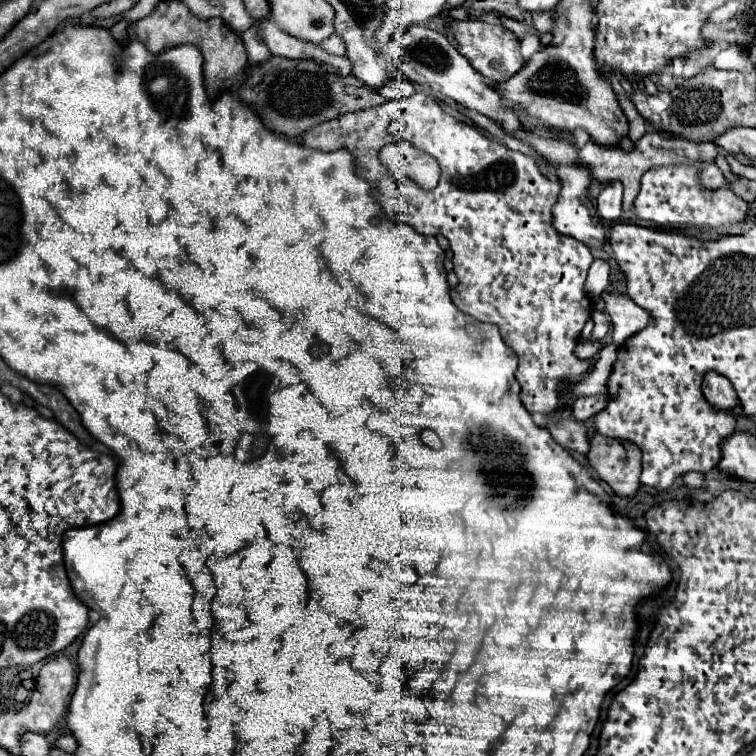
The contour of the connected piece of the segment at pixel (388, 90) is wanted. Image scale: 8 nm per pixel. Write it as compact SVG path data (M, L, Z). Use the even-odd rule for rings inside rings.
M395 77L379 93L385 99L405 99L405 97L411 97L415 93L415 85L409 83L409 79L405 79L405 77Z

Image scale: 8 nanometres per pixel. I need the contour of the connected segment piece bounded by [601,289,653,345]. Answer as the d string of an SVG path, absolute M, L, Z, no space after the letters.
M607 289L607 291L603 291L601 299L605 301L605 311L607 311L607 315L611 317L611 323L613 323L615 345L625 343L625 339L643 331L653 321L649 311L641 309L625 293L617 293L613 289Z

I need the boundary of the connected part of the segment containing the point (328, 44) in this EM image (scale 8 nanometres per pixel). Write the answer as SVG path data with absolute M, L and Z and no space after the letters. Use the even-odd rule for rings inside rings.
M335 33L329 39L325 39L325 43L321 43L321 45L325 47L325 51L331 51L333 55L345 55L345 43Z

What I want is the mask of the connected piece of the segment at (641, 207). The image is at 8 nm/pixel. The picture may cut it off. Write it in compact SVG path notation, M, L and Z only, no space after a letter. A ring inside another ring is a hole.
M653 167L641 179L641 191L635 199L635 212L637 217L653 222L717 229L733 221L741 221L747 215L747 203L727 187L717 191L703 187L699 173L693 167Z

